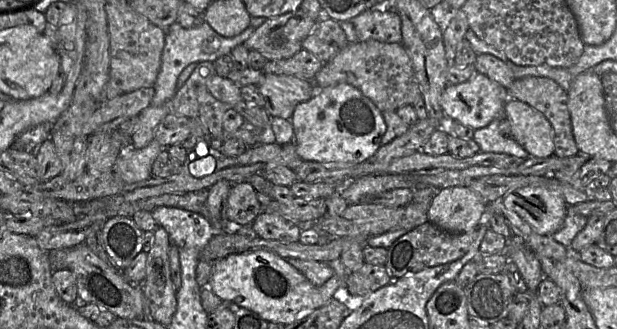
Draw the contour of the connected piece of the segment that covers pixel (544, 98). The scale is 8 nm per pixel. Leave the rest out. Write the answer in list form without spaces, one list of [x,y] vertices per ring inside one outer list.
[[[524,77],[516,79],[507,89],[510,99],[525,102],[540,111],[554,129],[555,153],[558,157],[578,154],[570,112],[568,92],[547,77]]]

